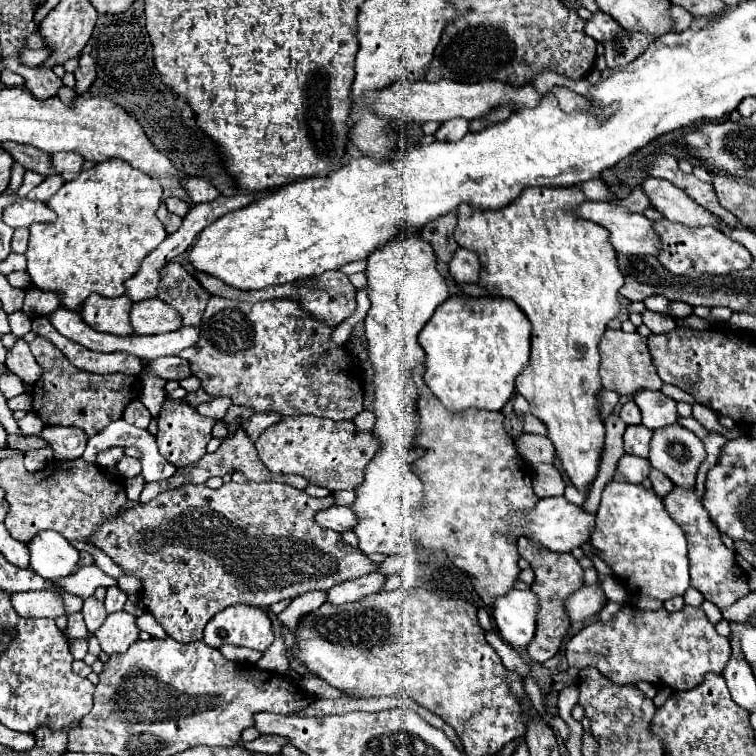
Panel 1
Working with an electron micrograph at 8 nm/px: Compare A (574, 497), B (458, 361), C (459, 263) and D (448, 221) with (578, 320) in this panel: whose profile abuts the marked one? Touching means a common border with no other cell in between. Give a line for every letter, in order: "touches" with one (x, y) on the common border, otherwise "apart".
A: touches (578, 489)
B: touches (530, 331)
C: touches (478, 259)
D: touches (454, 229)

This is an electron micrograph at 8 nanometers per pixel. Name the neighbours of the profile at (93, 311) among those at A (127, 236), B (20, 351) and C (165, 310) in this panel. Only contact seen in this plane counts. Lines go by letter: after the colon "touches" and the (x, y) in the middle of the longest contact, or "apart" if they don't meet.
A: touches (101, 296)
B: apart
C: touches (130, 320)

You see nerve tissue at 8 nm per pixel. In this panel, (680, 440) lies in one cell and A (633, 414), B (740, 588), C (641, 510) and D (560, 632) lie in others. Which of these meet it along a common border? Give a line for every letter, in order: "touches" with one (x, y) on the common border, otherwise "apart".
A: apart
B: touches (683, 487)
C: apart
D: apart

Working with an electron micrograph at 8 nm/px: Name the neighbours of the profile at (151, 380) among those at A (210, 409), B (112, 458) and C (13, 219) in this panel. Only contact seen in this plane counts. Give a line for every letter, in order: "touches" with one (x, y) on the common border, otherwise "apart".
A: apart
B: apart
C: apart

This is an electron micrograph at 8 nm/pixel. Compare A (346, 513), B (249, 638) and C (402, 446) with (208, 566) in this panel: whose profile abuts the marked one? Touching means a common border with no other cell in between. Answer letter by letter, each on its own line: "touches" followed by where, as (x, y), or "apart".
A: touches (321, 525)
B: touches (223, 609)
C: touches (362, 551)

